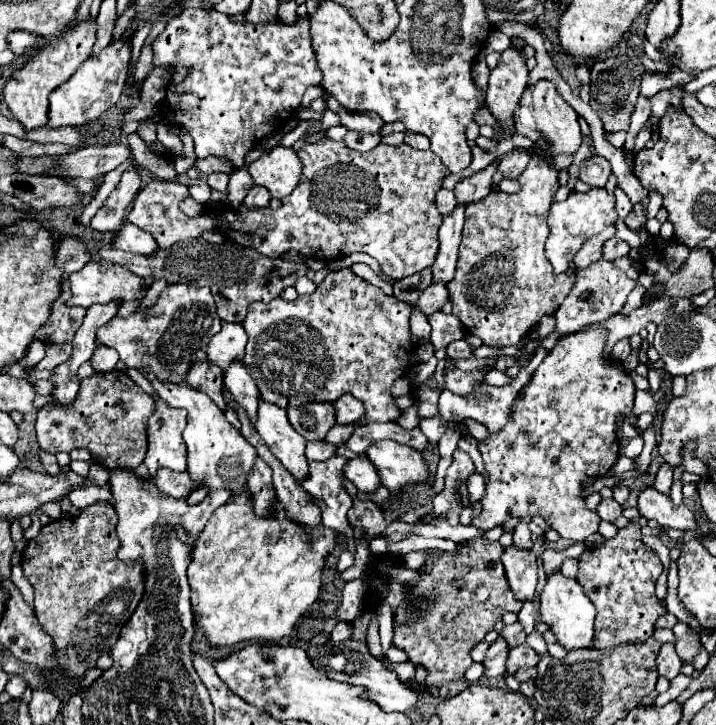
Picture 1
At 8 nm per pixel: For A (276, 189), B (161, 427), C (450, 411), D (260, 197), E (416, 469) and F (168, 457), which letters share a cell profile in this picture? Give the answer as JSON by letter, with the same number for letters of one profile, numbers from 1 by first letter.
{"A":1,"B":2,"C":3,"D":4,"E":5,"F":2}

